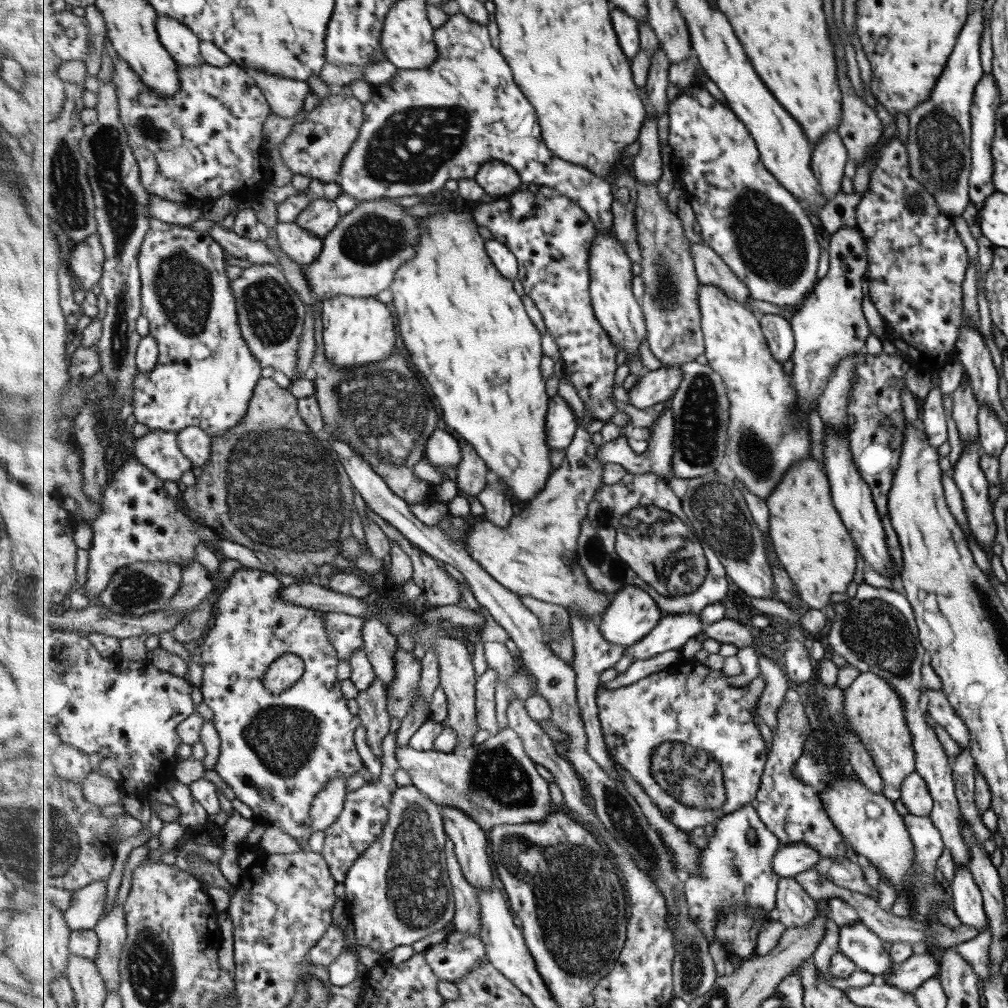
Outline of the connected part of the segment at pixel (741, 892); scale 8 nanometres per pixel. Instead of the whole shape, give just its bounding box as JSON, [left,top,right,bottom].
[685,803,782,943]

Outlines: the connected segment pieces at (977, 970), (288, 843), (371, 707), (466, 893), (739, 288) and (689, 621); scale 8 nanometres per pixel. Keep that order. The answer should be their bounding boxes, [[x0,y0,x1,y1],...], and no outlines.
[[952,925,991,982],[236,827,302,856],[355,677,391,764],[448,838,482,934],[691,242,752,304],[624,612,705,662]]

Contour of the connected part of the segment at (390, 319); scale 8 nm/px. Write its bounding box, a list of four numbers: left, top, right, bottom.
[321,295,399,369]

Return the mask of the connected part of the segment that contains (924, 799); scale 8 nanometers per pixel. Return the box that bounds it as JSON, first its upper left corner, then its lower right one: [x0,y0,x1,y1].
[900,772,932,817]

